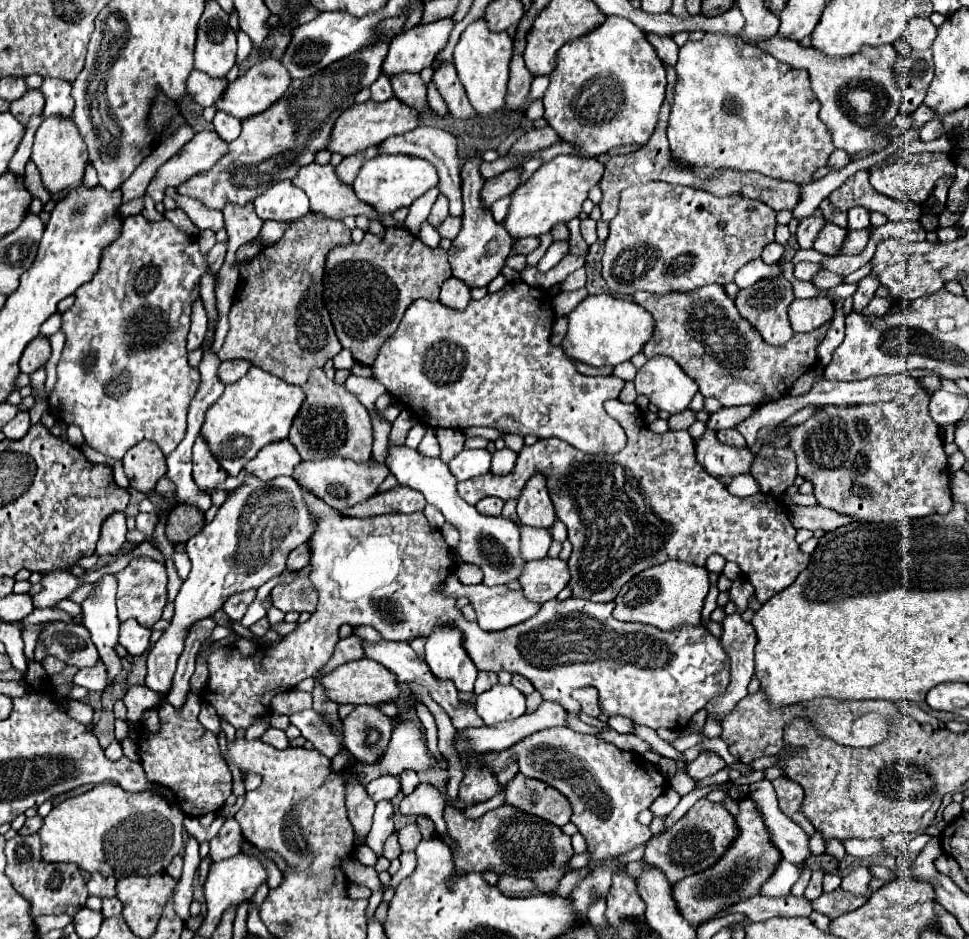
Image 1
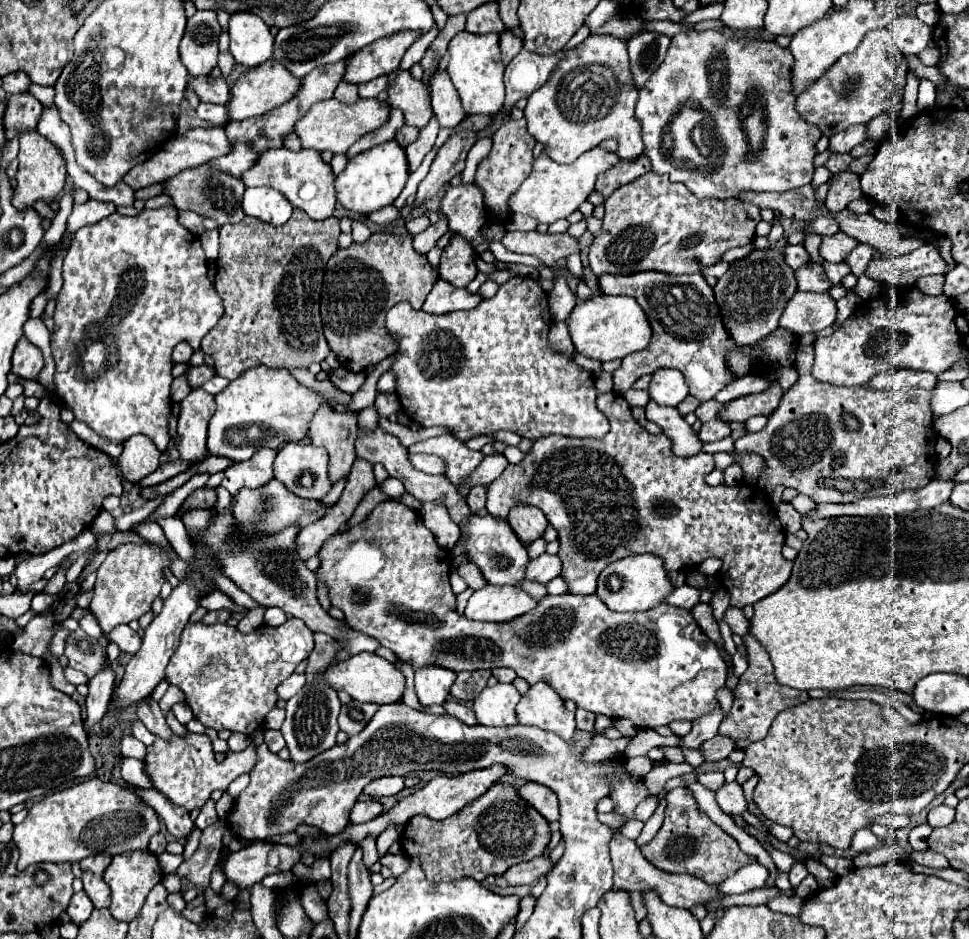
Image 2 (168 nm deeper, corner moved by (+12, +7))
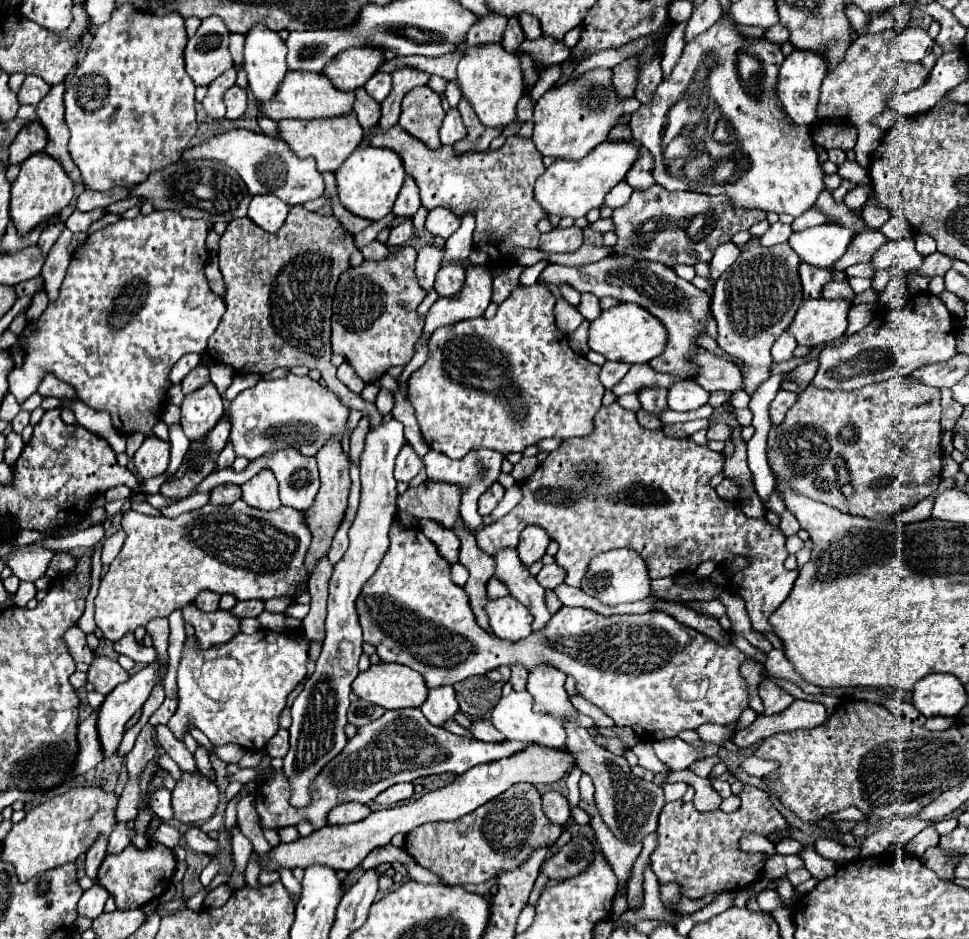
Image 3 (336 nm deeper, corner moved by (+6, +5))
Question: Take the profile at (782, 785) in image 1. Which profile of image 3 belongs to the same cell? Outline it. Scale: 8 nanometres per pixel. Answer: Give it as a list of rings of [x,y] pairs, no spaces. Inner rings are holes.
[[[744,785],[739,797],[740,809],[724,817],[720,811],[700,813],[692,803],[686,803],[682,799],[664,805],[660,823],[656,827],[658,845],[650,855],[650,867],[662,885],[678,883],[684,897],[702,899],[712,893],[736,891],[738,883],[740,889],[748,889],[754,881],[758,881],[766,857],[764,853],[740,853],[738,839],[744,835],[744,831],[756,831],[764,837],[768,837],[770,831],[786,831],[788,837],[790,829],[778,809],[772,805],[766,791]]]

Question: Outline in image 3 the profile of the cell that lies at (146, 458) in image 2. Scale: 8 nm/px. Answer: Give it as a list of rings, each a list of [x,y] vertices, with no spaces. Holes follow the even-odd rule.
[[[146,437],[134,455],[136,471],[148,479],[162,475],[170,463],[170,443],[158,437]]]

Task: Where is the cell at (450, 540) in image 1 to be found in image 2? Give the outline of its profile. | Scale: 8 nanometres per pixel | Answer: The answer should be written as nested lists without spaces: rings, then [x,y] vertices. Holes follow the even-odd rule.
[[[502,453],[486,455],[484,461],[480,463],[480,467],[472,473],[472,477],[470,477],[466,483],[462,483],[462,487],[458,487],[458,495],[460,495],[462,499],[466,499],[466,495],[468,495],[468,491],[470,491],[472,487],[492,483],[494,479],[498,479],[498,477],[502,475],[502,471],[506,469],[506,465],[508,465],[508,461],[506,461],[506,457],[504,457]]]

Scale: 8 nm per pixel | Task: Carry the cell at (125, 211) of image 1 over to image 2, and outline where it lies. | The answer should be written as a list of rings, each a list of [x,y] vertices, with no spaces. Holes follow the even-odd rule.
[[[90,199],[90,201],[82,203],[82,205],[74,205],[72,215],[68,217],[68,225],[66,225],[66,229],[68,229],[70,233],[74,233],[74,231],[78,231],[78,229],[84,227],[84,225],[98,223],[100,219],[112,215],[114,211],[116,211],[116,205]]]

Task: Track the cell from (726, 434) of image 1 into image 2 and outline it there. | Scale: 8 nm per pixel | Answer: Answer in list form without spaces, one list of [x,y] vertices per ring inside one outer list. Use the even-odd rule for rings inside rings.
[[[710,419],[710,421],[706,421],[706,423],[702,425],[702,429],[700,429],[698,435],[700,435],[700,439],[702,439],[704,443],[720,441],[720,439],[724,439],[724,437],[730,435],[730,425],[724,423],[724,421],[718,421],[718,419]]]

